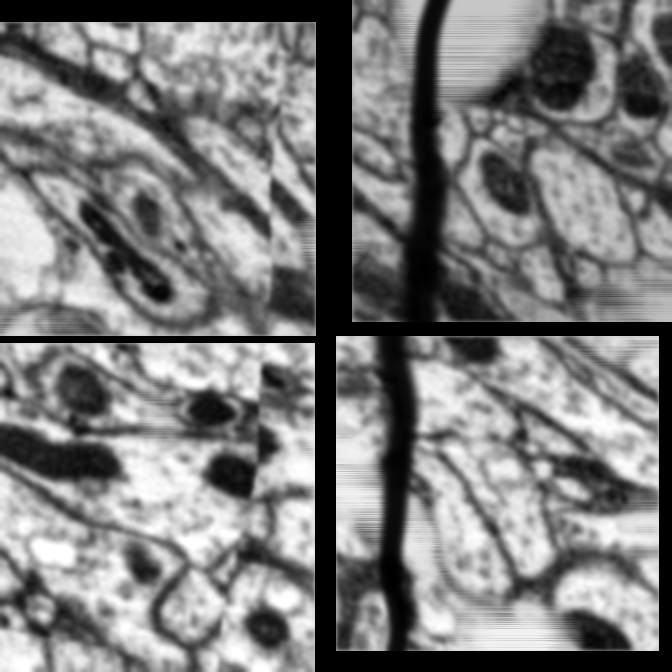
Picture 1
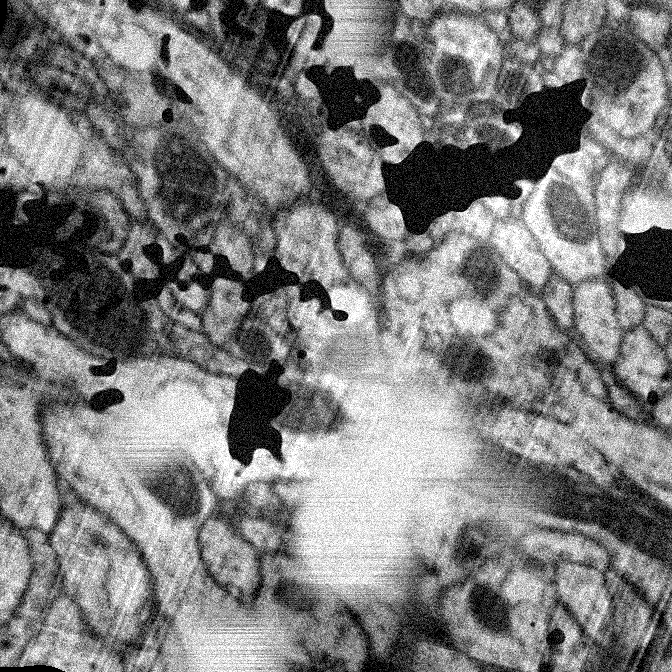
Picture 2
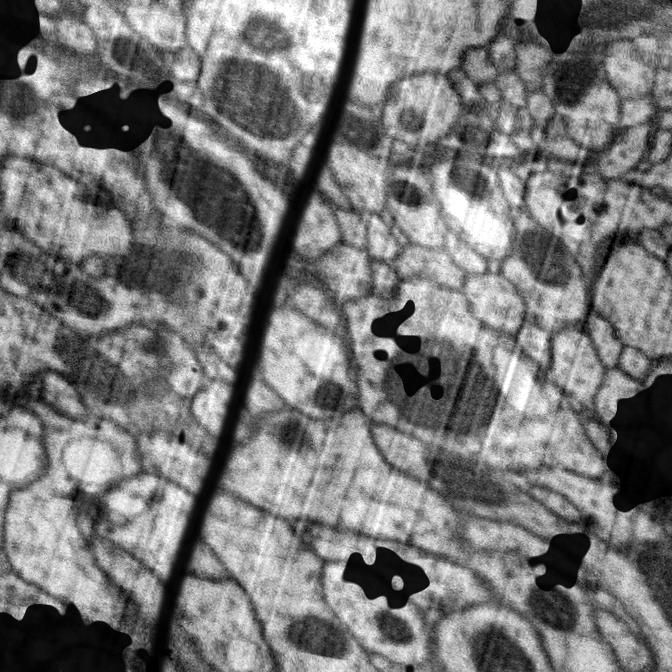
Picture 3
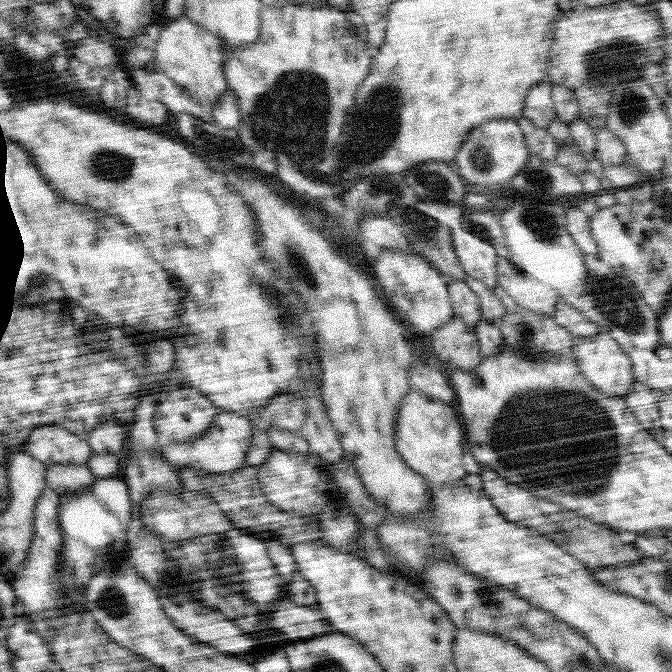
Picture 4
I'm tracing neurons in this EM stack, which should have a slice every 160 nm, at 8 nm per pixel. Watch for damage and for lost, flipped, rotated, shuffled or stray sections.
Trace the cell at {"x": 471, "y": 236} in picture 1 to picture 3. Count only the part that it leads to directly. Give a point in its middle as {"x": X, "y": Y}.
{"x": 493, "y": 299}

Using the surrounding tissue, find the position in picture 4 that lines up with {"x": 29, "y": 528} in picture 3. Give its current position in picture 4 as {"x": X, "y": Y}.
{"x": 111, "y": 592}

